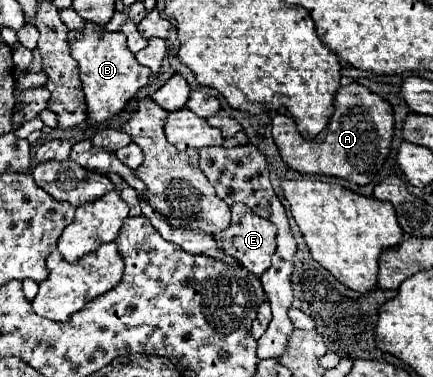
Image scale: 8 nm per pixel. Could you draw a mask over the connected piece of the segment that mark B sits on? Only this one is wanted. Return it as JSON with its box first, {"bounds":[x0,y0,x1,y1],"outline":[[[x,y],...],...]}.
{"bounds":[68,24,150,124],"outline":[[[88,24],[84,32],[68,32],[70,50],[80,66],[82,90],[86,96],[86,118],[90,124],[102,124],[124,110],[128,100],[148,84],[150,68],[138,64],[128,50],[126,36],[122,32],[108,32],[104,26]]]}

